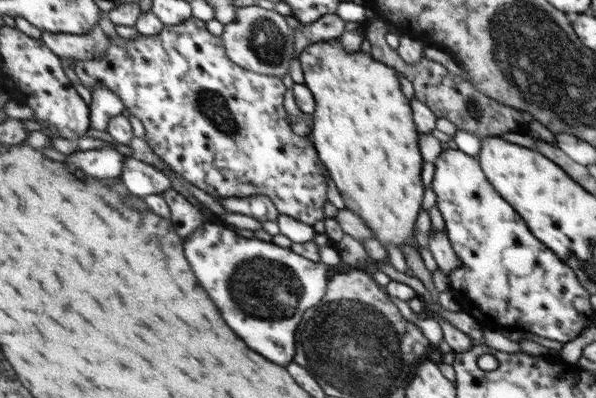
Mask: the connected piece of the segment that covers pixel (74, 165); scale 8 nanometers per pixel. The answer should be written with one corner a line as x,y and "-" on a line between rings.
116,147
79,151
70,154
65,165
70,171
82,170
87,176
100,179
120,178
124,174
128,155
122,154

